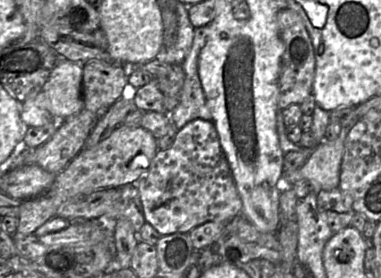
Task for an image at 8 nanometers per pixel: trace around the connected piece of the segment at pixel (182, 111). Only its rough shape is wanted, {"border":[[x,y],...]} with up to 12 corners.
{"border":[[209,26],[195,28],[182,63],[185,80],[170,113],[178,129],[199,118],[213,122],[198,72]]}

